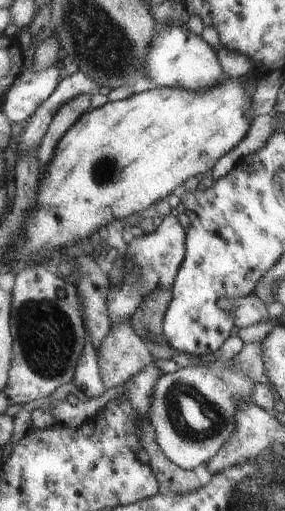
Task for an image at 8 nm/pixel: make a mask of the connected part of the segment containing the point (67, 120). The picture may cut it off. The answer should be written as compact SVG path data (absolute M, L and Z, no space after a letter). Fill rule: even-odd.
M93 94L73 98L69 106L63 106L63 110L59 110L37 154L41 182L49 178L49 168L53 166L53 160L57 160L57 150L61 148L61 140L65 138L65 134L69 134L69 130L73 130L73 126L77 126L77 122L81 122L81 118L85 118L85 114L89 114L91 110L93 110Z

